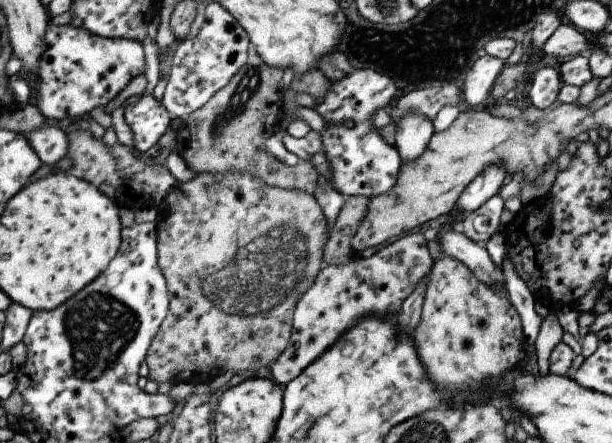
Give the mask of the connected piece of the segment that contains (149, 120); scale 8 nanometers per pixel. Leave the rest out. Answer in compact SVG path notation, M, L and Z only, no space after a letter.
M139 95L136 105L124 109L124 121L134 133L134 147L146 153L170 129L171 117L152 95Z

